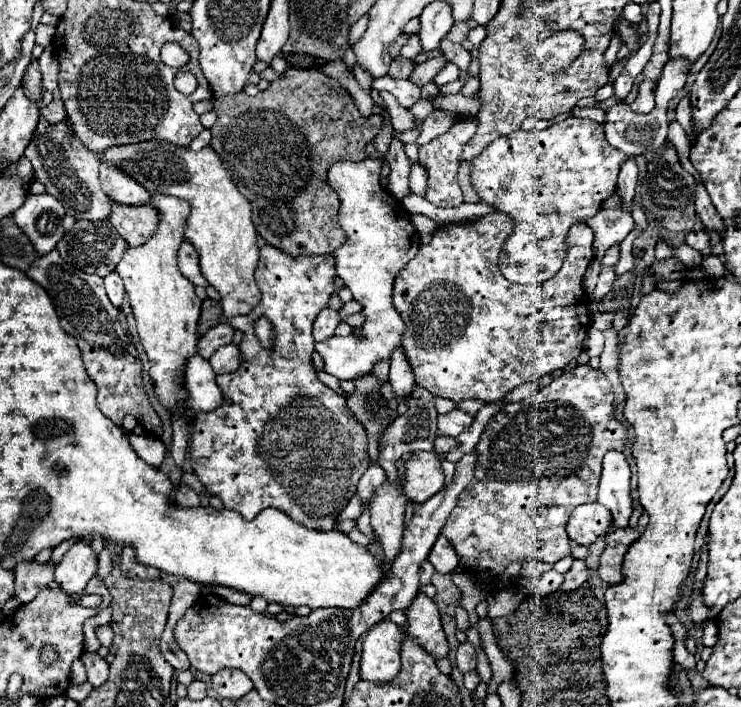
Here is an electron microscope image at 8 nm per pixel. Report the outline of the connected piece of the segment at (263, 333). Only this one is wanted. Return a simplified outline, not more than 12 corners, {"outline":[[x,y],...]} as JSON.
{"outline":[[269,319],[255,321],[255,335],[265,349],[275,343]]}

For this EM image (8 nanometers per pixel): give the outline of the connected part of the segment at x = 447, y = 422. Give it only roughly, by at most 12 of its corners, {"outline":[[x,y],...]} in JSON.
{"outline":[[461,409],[439,415],[439,437],[457,437],[473,417]]}

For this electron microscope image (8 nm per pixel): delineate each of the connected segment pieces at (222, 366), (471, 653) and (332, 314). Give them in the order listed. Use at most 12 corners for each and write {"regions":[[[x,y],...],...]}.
{"regions":[[[229,343],[209,359],[215,373],[235,371],[239,347]],[[469,641],[457,647],[461,673],[473,671],[477,653]],[[323,309],[313,323],[313,339],[333,337],[341,323],[337,311]]]}

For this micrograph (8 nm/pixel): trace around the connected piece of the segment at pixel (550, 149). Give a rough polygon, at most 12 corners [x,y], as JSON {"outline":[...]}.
{"outline":[[579,117],[517,129],[471,163],[511,215],[501,273],[551,279],[569,227],[615,193],[627,155]]}

